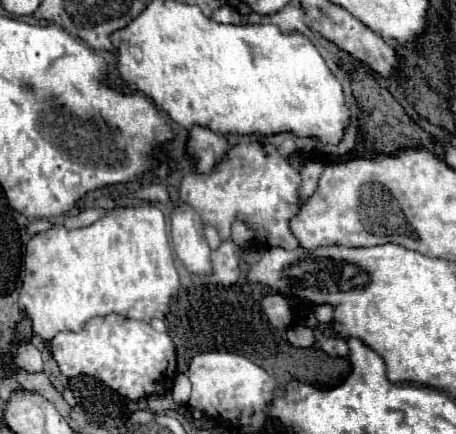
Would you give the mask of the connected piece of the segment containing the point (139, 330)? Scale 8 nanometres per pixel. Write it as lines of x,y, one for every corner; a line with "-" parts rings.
121,314
91,318
79,332
59,332
51,344
53,358
65,378
81,374
93,376
133,402
147,396
163,396
173,388
177,376
177,352
173,340
165,332
153,330
147,322

